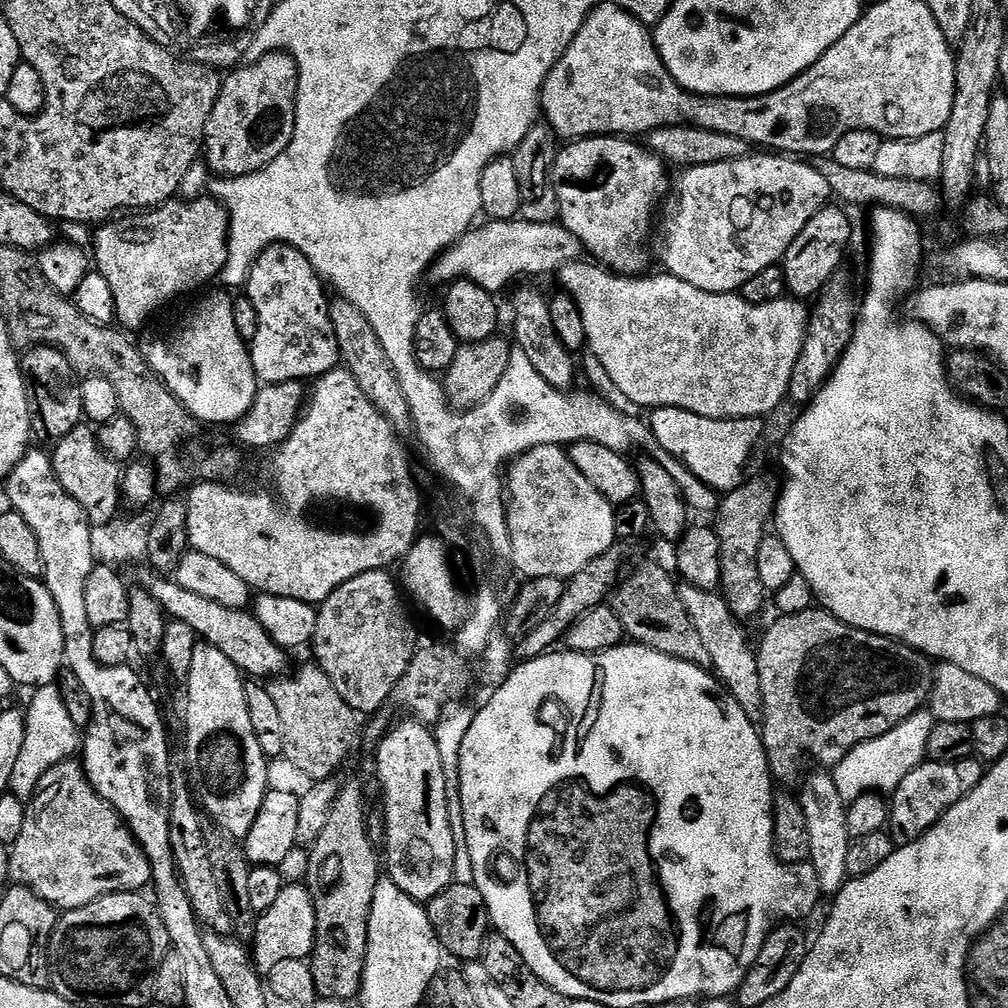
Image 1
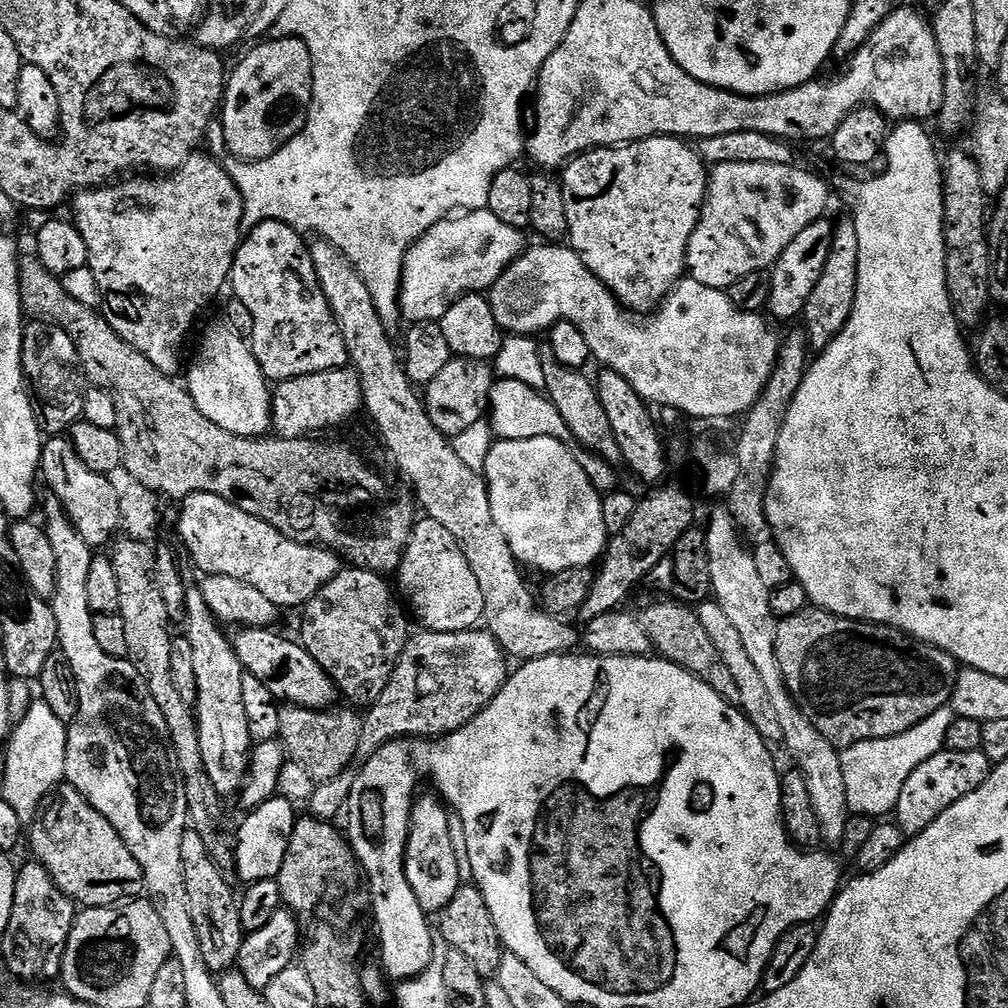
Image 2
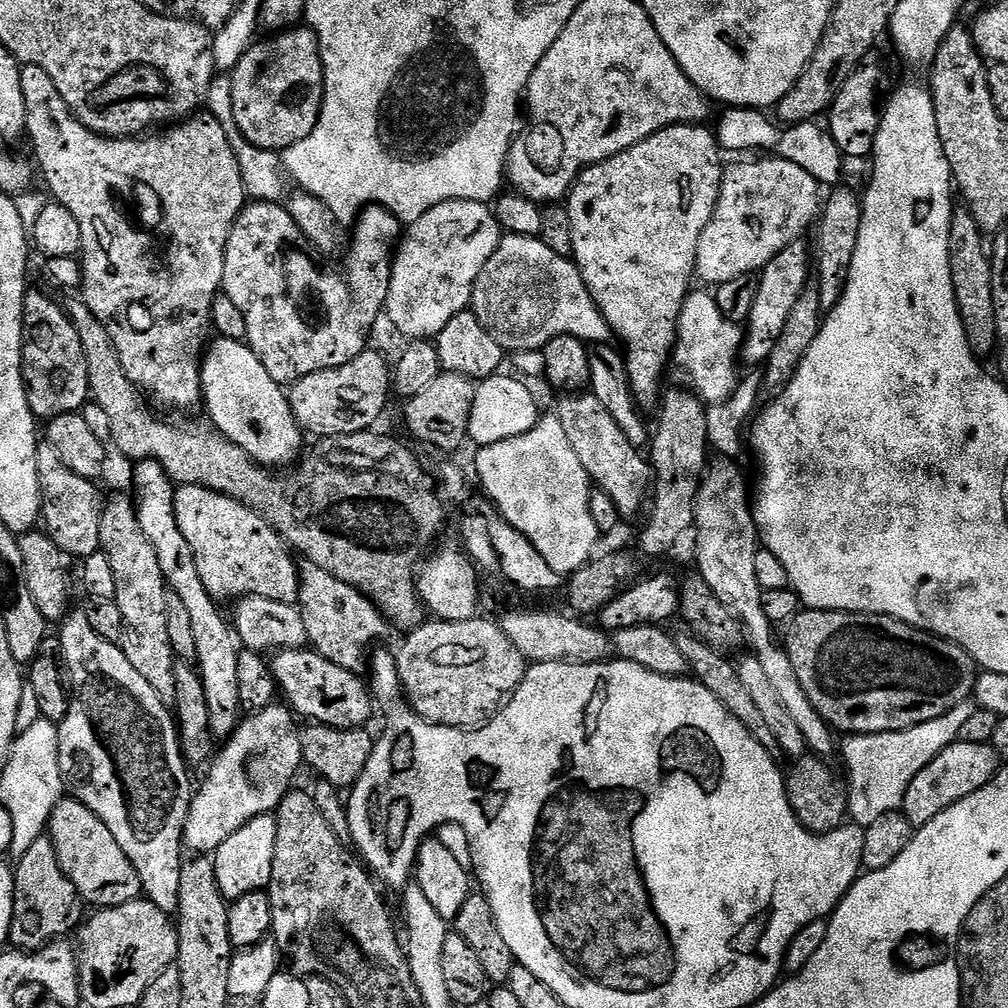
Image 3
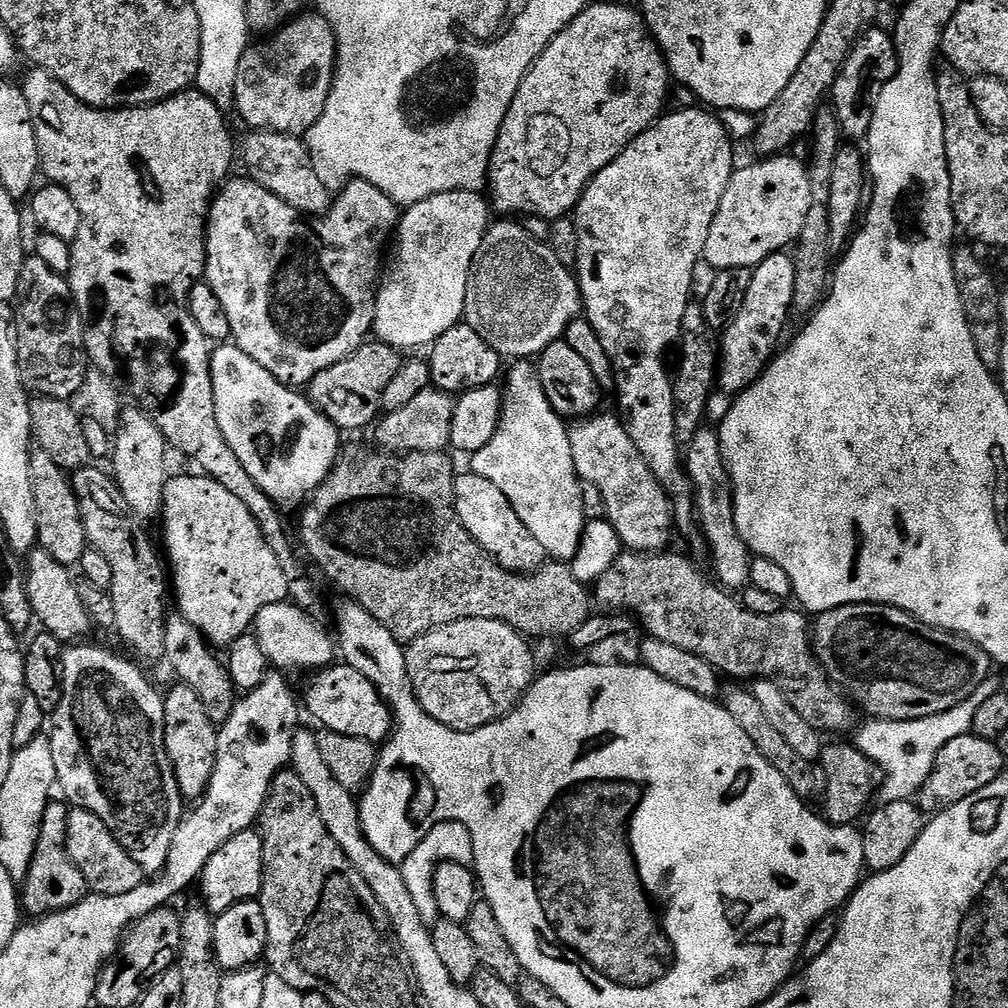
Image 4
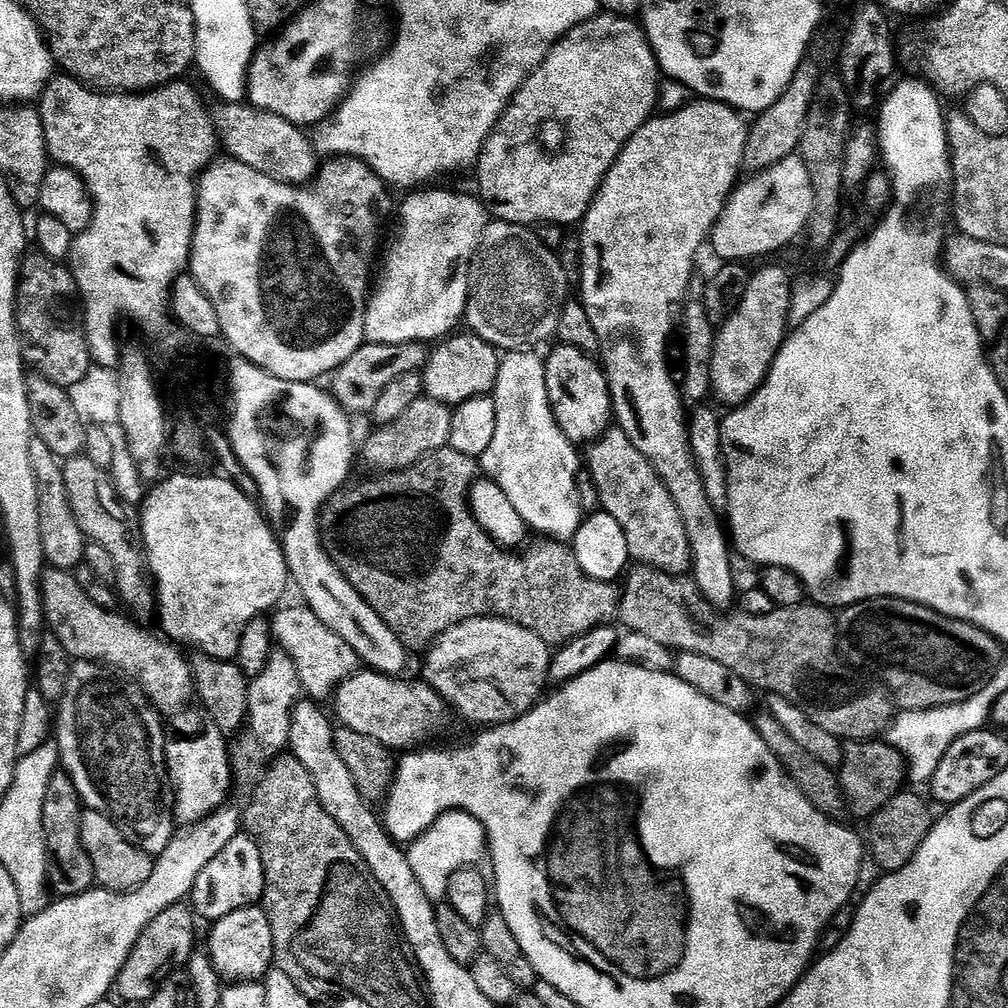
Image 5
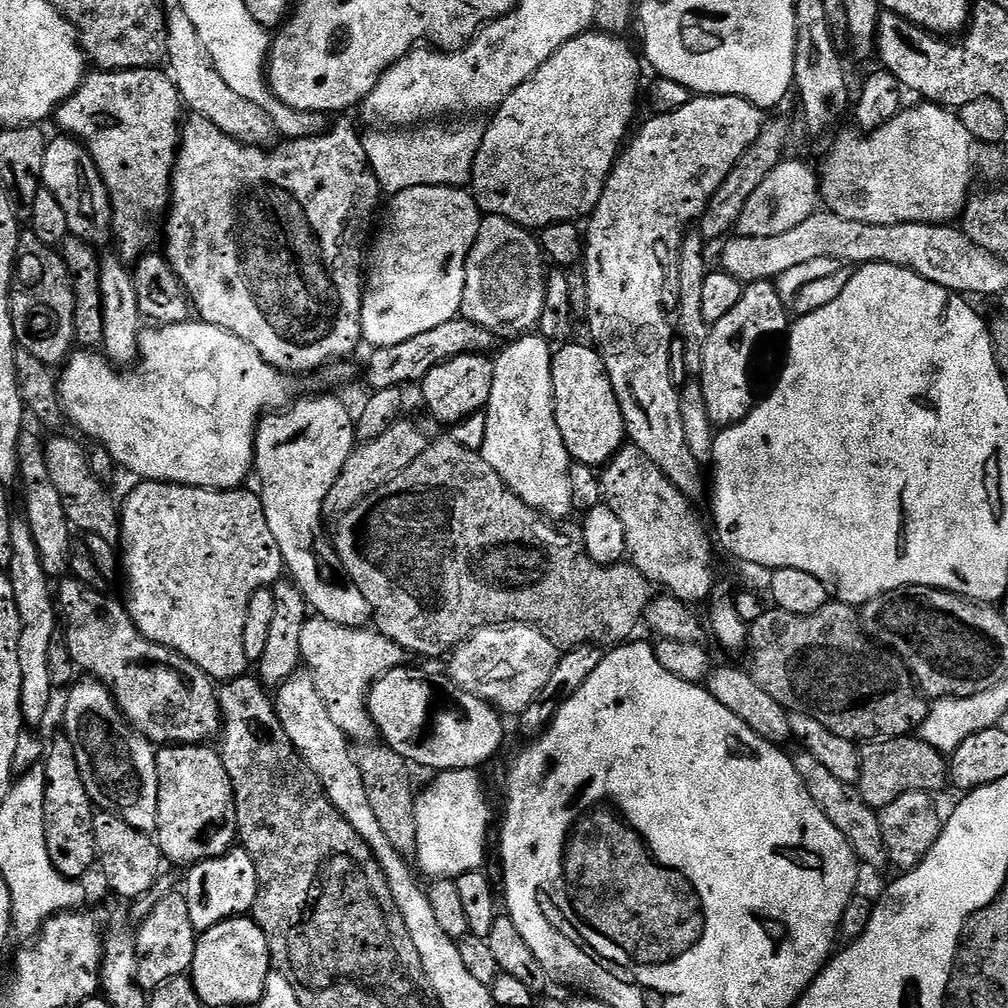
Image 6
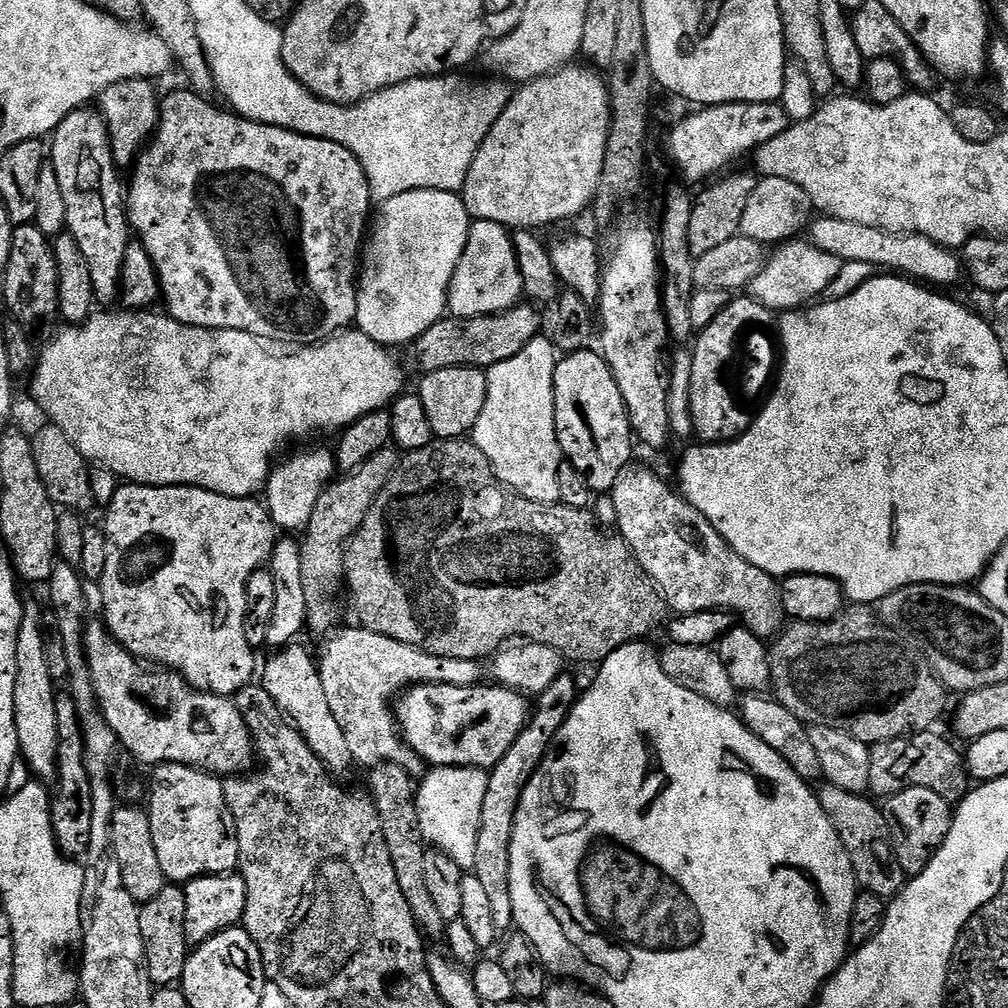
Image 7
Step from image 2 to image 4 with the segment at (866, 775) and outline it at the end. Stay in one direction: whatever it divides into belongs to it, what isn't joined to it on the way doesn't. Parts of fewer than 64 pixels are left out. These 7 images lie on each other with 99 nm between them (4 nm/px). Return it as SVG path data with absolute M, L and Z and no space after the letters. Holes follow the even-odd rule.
M988 679L958 706L950 706L950 710L942 710L942 714L930 714L930 718L917 720L878 720L869 719L868 724L861 723L854 736L856 748L870 762L880 769L882 779L878 784L878 800L880 804L902 802L919 797L926 778L930 778L934 762L938 758L938 750L946 746L946 742L954 742L954 738L969 735L974 722L974 713L981 707L986 698L998 691L995 679ZM864 724L864 725L863 725ZM860 732L860 733L859 733Z

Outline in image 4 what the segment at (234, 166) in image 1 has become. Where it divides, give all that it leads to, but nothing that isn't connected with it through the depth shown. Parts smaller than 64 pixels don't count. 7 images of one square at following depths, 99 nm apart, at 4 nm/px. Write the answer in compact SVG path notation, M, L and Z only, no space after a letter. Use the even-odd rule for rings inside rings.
M301 14L295 17L291 22L283 25L275 35L265 39L268 40L265 44L253 43L244 52L244 57L240 59L240 65L236 71L236 99L234 101L234 108L235 111L240 111L240 116L249 124L247 126L249 129L263 130L266 132L281 132L287 136L303 137L314 126L314 122L318 122L318 118L324 112L326 98L330 94L332 80L336 76L336 35L333 34L330 22L325 16L319 14L313 14L313 16L308 15L309 14Z

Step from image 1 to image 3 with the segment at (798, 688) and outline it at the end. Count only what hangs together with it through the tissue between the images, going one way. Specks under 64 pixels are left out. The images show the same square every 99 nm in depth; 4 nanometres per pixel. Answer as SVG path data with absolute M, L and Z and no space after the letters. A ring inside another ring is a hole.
M804 610L787 625L786 632L790 666L794 666L806 698L837 733L865 736L913 728L954 710L973 695L976 686L978 669L962 646L889 616Z

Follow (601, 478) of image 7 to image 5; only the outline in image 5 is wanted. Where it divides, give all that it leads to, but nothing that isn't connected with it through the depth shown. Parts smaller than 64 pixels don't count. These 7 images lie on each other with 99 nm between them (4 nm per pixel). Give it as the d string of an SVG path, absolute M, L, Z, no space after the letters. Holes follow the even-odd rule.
M560 344L552 353L547 353L544 365L550 406L562 434L566 434L570 443L577 446L588 446L599 440L614 420L612 395L603 367L589 353L565 344Z

